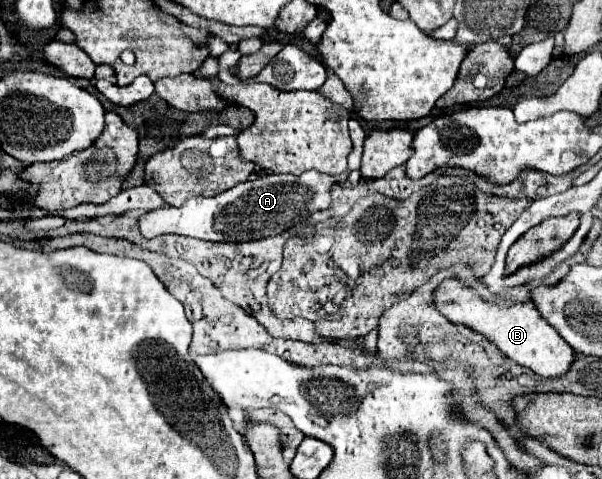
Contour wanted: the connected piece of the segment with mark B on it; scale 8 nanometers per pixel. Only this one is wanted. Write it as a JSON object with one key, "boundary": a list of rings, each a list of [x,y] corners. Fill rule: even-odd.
{"boundary":[[[450,277],[444,279],[432,293],[432,301],[438,313],[442,313],[450,323],[464,325],[488,341],[492,341],[508,359],[516,361],[522,367],[532,369],[544,377],[556,377],[566,373],[570,361],[574,361],[574,351],[562,337],[556,333],[552,325],[548,325],[532,303],[512,303],[512,305],[498,305],[492,301],[482,299],[474,287],[466,281]]]}

